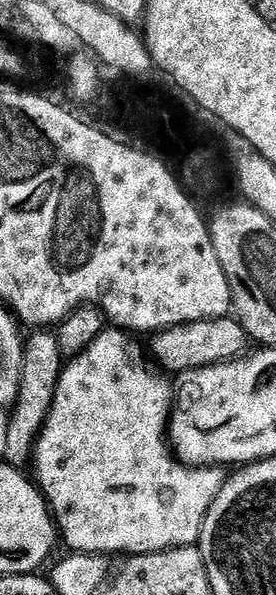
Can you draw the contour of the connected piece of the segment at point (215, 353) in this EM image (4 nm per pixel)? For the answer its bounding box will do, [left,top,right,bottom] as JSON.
[150,315,249,374]

